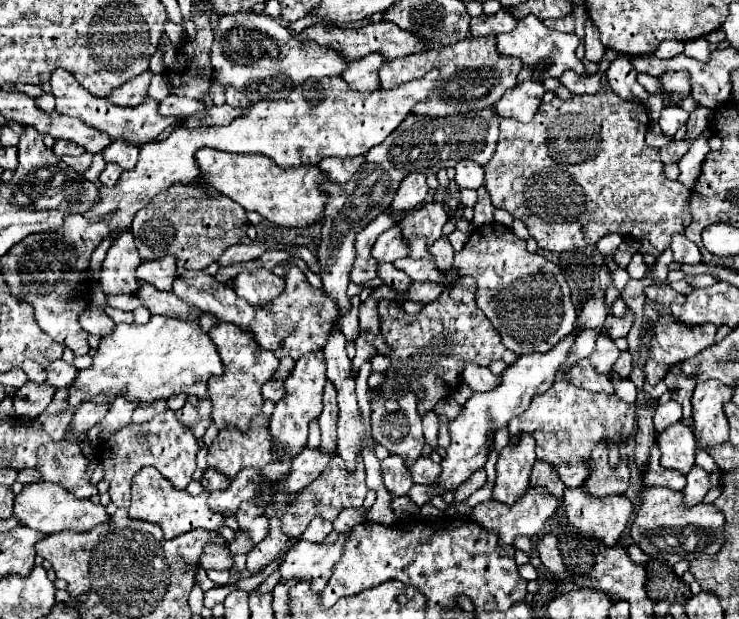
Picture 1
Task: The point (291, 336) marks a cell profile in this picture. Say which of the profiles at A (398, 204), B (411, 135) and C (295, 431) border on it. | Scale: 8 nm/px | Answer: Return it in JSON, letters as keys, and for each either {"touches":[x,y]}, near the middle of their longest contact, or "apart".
{"A":"apart","B":{"touches":[335,305]},"C":{"touches":[308,352]}}

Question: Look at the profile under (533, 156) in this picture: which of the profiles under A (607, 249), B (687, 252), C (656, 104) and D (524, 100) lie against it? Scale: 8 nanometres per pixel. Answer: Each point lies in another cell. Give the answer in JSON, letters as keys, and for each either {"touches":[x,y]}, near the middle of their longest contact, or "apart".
{"A":{"touches":[609,234]},"B":{"touches":[673,235]},"C":{"touches":[647,113]},"D":{"touches":[519,120]}}

